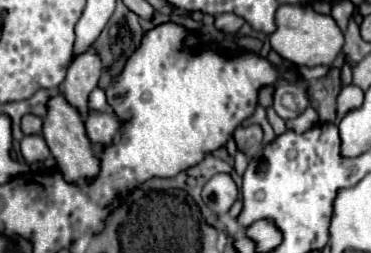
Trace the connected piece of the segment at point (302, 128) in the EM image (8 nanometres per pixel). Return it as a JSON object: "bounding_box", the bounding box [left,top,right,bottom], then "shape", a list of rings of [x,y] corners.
{"bounding_box":[287,107,319,133],"shape":[[[307,107],[301,115],[297,115],[295,119],[289,119],[287,121],[287,129],[295,131],[295,133],[305,133],[307,129],[311,129],[317,123],[319,123],[317,111],[313,111],[313,107]]]}

